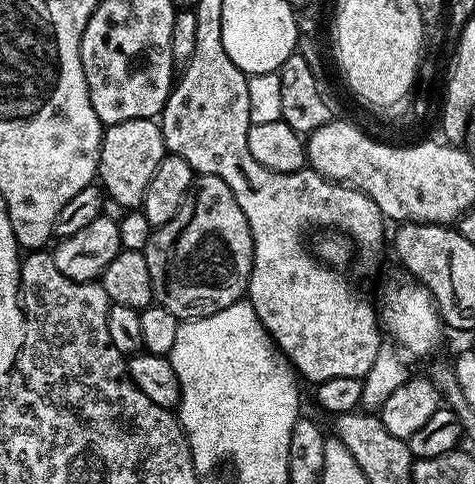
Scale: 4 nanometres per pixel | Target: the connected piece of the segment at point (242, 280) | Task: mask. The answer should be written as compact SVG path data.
M197 175L191 188L187 214L167 221L167 225L156 228L152 234L143 250L147 273L151 273L153 298L156 306L170 311L178 321L214 315L219 313L219 309L227 309L227 305L246 298L249 274L253 268L253 238L247 217L243 217L243 209L239 209L239 201L235 201L235 193L231 193L227 181L214 175Z

